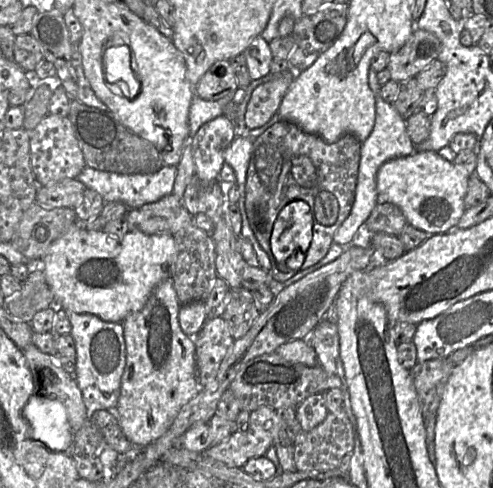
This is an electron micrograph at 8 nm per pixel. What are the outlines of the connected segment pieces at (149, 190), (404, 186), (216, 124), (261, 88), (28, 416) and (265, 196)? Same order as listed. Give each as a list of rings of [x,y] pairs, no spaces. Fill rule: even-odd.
[[[85,166],[76,179],[82,182],[87,189],[92,189],[99,193],[105,203],[120,202],[129,209],[136,209],[145,204],[157,202],[161,198],[173,194],[176,174],[177,168],[175,166],[163,166],[154,174],[131,175],[104,172]]]
[[[414,151],[411,155],[385,162],[378,170],[376,188],[379,201],[396,205],[409,225],[429,235],[448,232],[456,228],[466,211],[466,196],[469,177],[456,166],[434,151]]]
[[[224,115],[203,124],[191,138],[196,175],[205,182],[219,179],[224,152],[236,137],[232,122]]]
[[[296,72],[275,74],[273,79],[260,84],[252,93],[245,110],[245,123],[249,129],[265,125],[278,113],[283,97],[291,86]]]
[[[33,394],[22,410],[33,439],[54,452],[71,448],[73,432],[64,405],[56,399]]]
[[[286,120],[276,122],[254,140],[239,210],[246,212],[251,230],[268,256],[274,284],[314,266],[328,253],[335,232],[354,204],[361,143],[352,134],[328,143]]]

